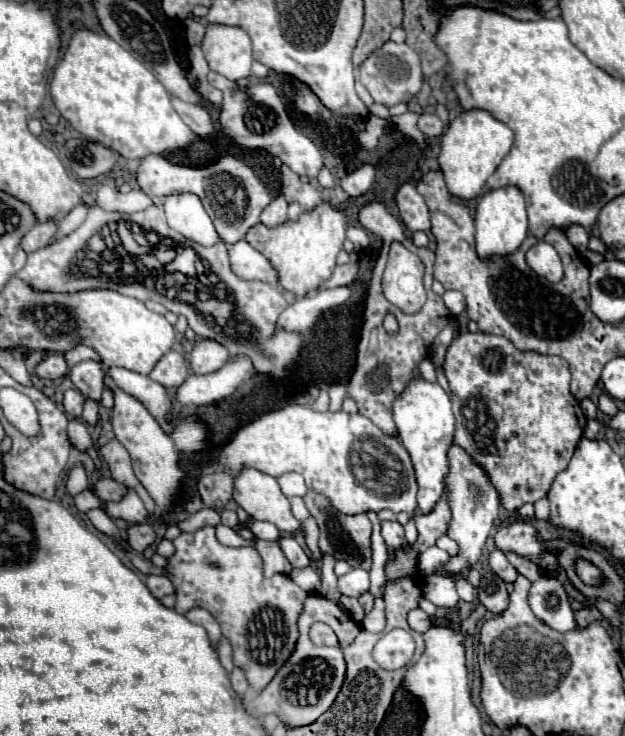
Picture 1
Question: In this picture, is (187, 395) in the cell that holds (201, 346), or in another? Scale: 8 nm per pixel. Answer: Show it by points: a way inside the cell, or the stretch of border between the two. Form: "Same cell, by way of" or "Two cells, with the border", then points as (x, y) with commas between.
Two cells, with the border (191, 374), (197, 376), (214, 374), (216, 371), (222, 370), (222, 367), (225, 367), (226, 363), (229, 360)

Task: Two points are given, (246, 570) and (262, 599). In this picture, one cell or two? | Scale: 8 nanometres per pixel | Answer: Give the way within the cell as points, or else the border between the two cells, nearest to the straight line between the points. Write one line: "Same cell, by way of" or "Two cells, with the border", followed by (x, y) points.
Same cell, by way of (255, 578)

